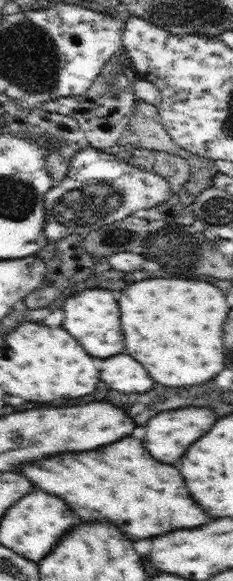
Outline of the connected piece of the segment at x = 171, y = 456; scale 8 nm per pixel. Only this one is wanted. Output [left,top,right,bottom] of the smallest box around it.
[145,408,217,462]

